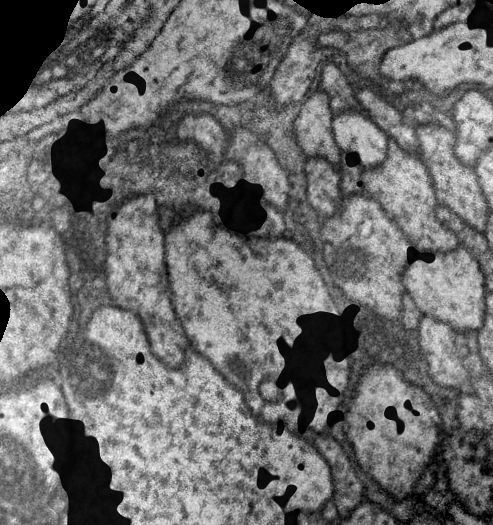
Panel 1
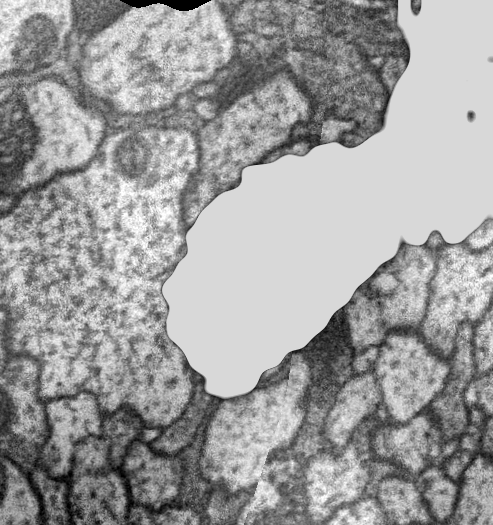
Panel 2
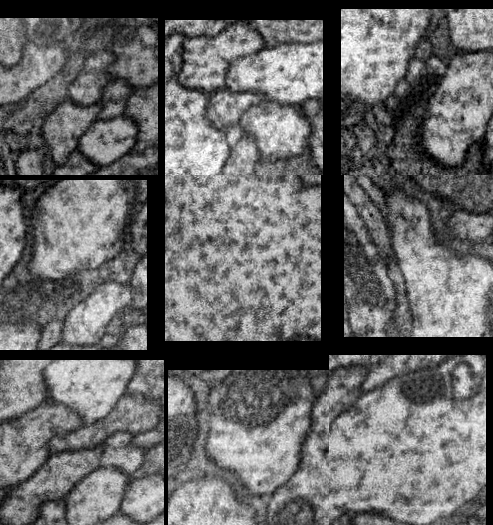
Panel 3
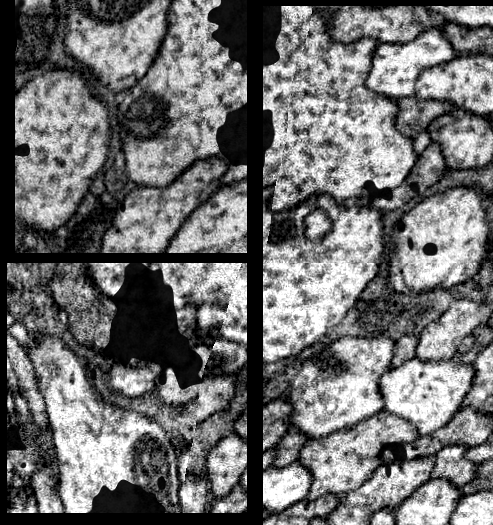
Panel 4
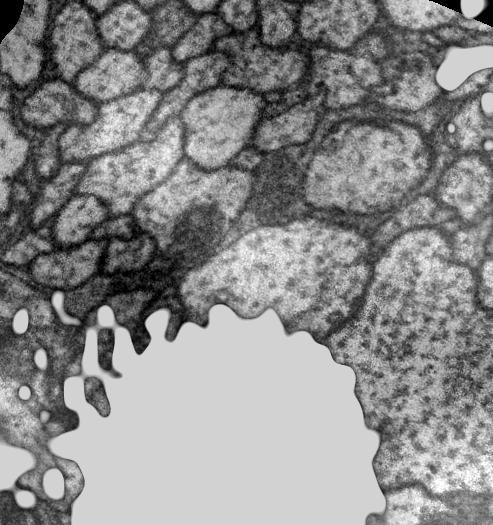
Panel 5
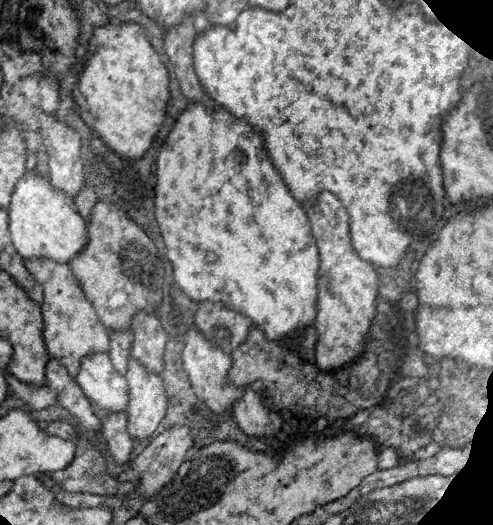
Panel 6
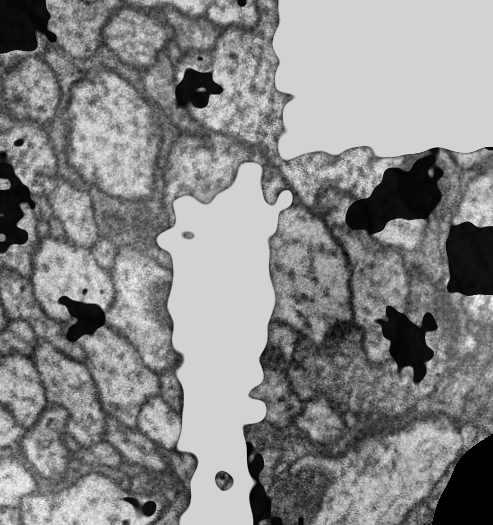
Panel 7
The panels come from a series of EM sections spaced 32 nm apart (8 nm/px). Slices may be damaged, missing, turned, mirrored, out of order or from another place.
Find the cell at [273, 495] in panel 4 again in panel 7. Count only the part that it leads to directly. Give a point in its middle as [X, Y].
[164, 428]

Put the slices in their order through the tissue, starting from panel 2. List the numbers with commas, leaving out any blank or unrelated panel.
2, 3, 4, 1, 6, 5, 7

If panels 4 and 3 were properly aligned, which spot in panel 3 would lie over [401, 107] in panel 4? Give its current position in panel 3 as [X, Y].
[215, 99]

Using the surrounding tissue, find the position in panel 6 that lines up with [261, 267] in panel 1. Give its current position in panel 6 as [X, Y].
[226, 279]

